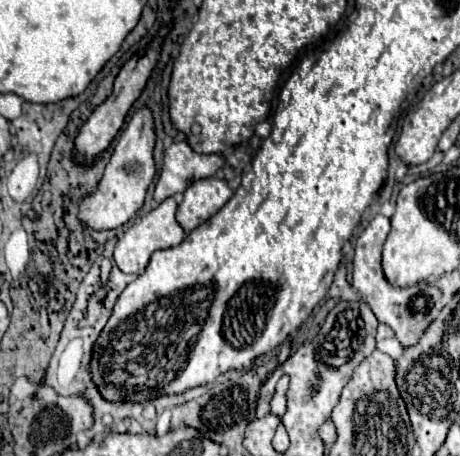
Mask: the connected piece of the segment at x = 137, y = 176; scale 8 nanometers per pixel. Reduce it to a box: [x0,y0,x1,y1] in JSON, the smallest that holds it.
[80,105,156,231]

